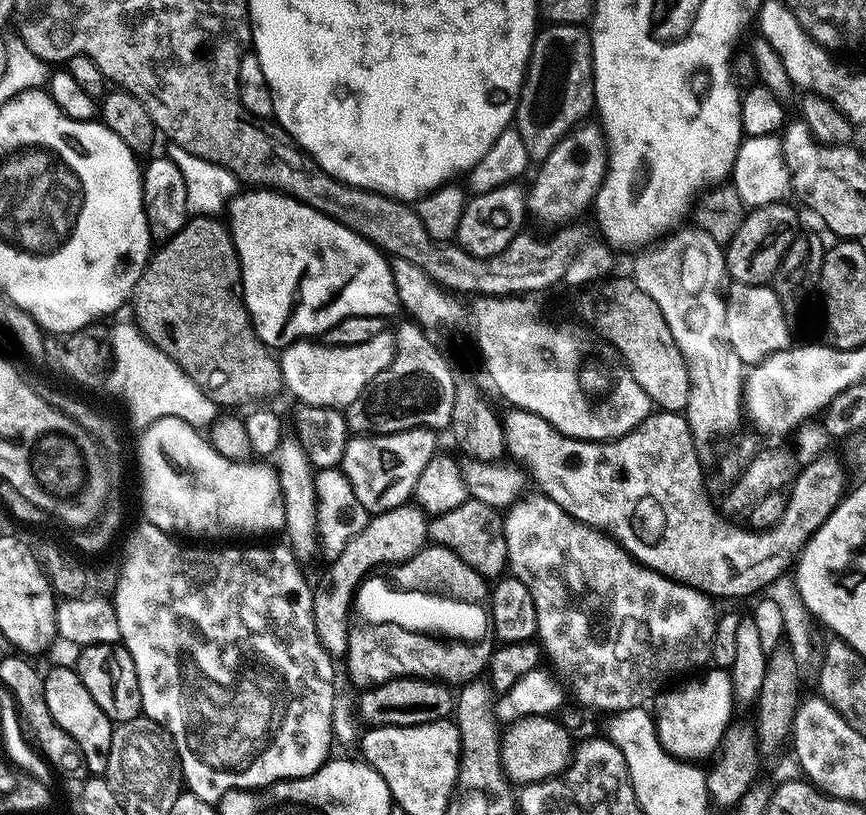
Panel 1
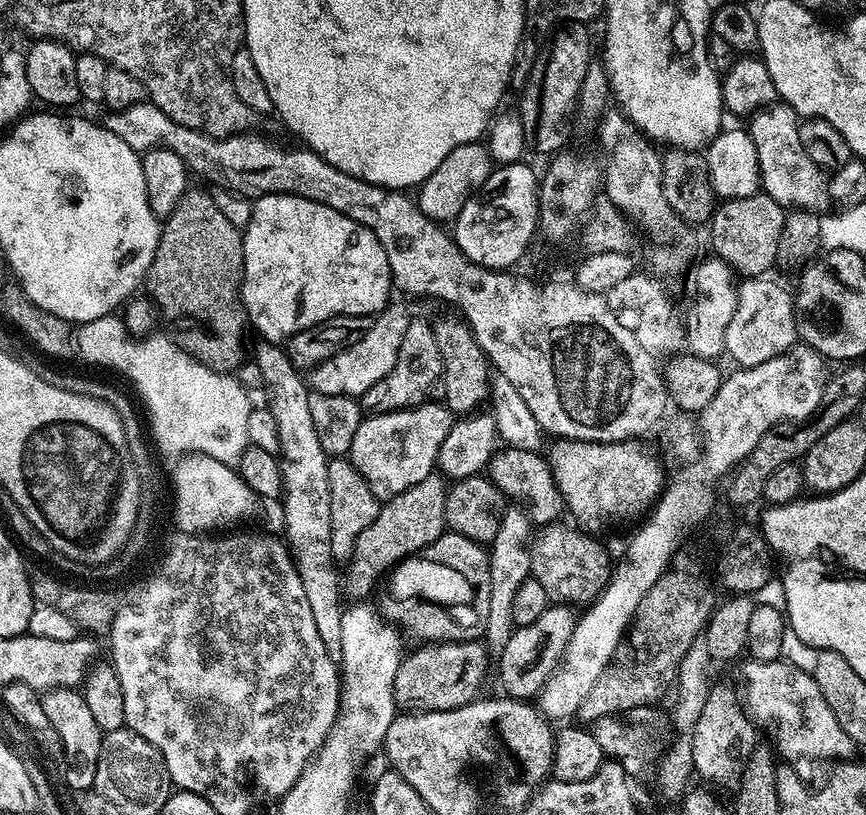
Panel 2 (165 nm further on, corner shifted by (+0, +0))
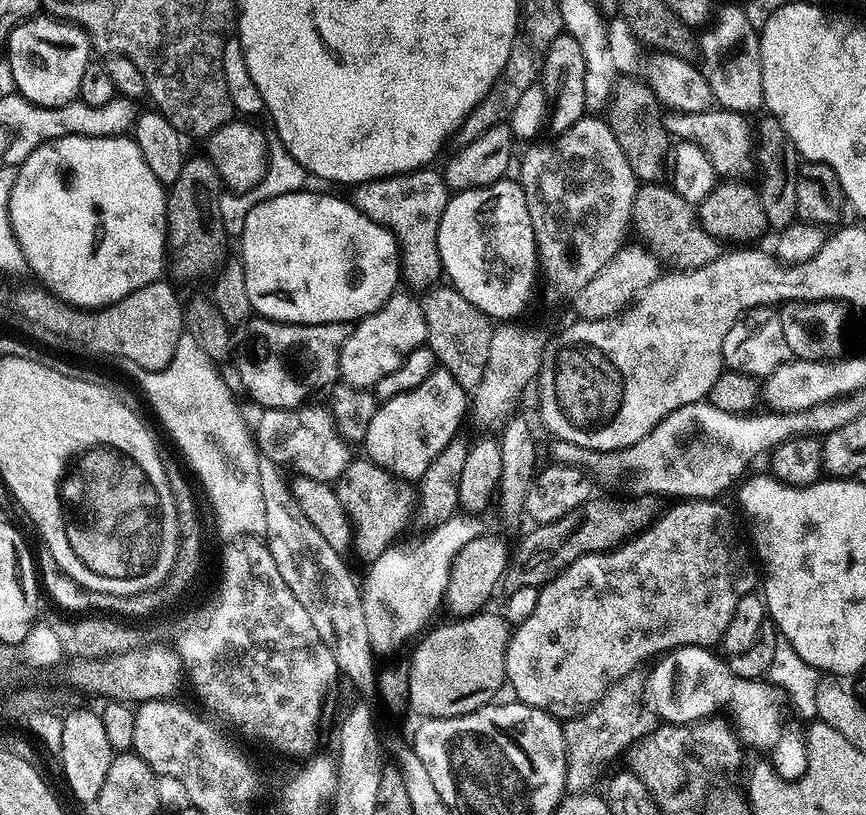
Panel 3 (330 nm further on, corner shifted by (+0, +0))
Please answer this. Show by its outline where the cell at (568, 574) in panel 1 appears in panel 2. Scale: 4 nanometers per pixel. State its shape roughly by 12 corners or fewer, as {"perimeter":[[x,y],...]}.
{"perimeter":[[557,522],[535,533],[532,576],[560,602],[609,581],[604,548]]}

